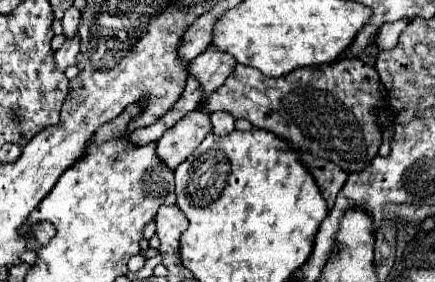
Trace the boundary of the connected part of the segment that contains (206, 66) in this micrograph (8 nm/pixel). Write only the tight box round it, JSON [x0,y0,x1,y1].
[188,45,236,97]

